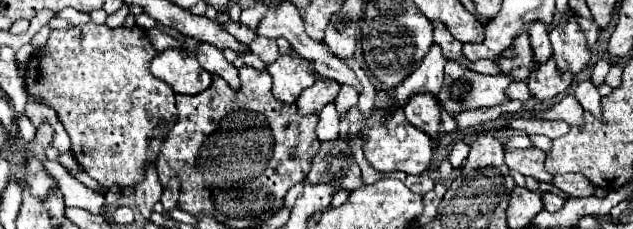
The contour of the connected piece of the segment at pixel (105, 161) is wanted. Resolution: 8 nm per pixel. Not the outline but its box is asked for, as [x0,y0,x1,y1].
[27,22,177,188]

